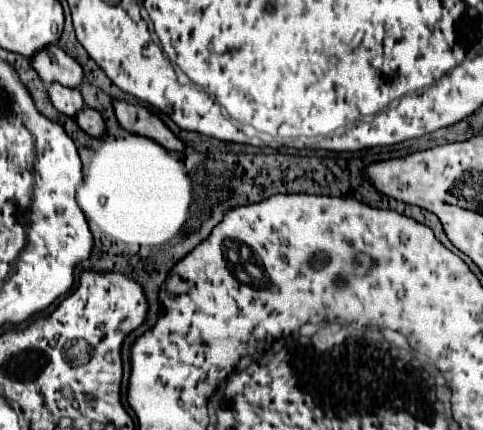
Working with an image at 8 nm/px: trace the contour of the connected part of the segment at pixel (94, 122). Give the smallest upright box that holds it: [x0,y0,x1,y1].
[76,107,104,137]

